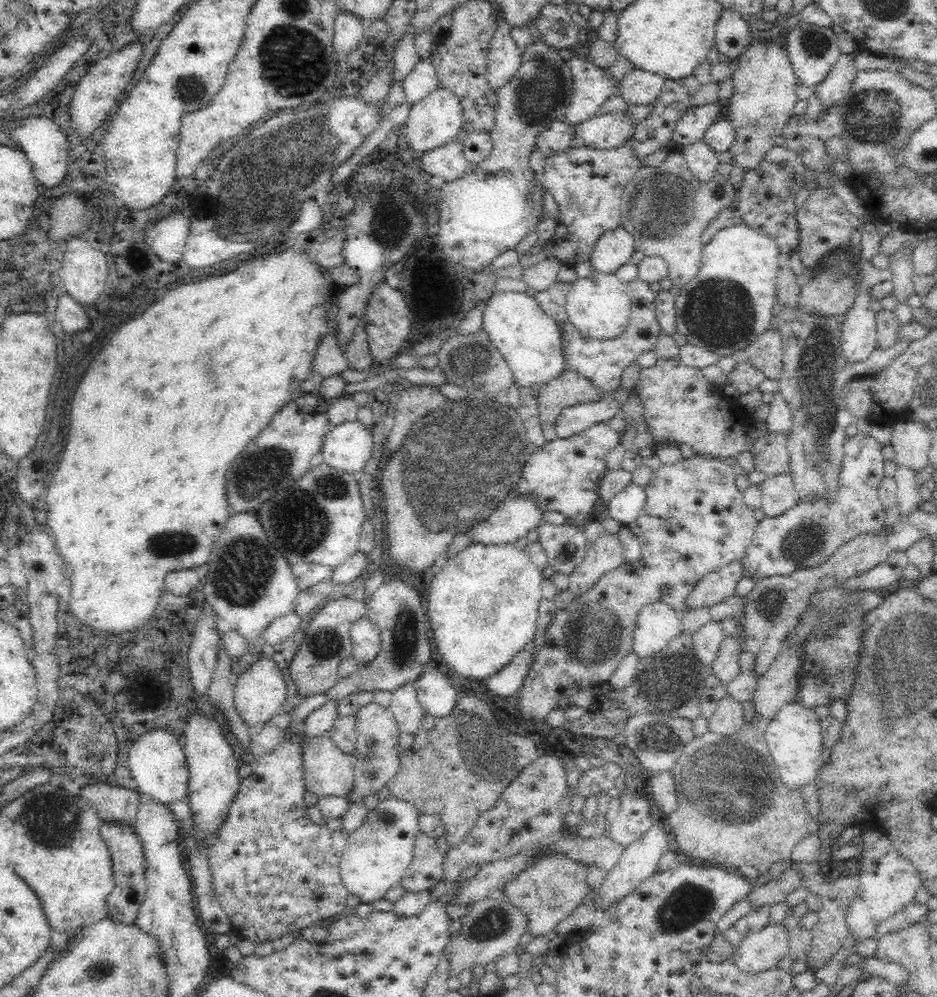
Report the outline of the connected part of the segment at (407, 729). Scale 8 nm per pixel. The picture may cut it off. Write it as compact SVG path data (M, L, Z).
M415 683L403 684L393 690L389 710L392 712L401 734L417 734L421 731L425 711L416 697Z

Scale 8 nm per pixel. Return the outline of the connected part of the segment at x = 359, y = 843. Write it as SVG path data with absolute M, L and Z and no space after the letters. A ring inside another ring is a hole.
M388 795L384 800L379 800L376 808L369 811L366 820L360 828L351 832L347 838L347 847L343 852L340 862L340 877L342 883L350 894L355 894L362 903L372 903L374 900L384 898L386 891L391 887L400 884L413 860L413 850L416 835L420 833L418 809L400 797Z

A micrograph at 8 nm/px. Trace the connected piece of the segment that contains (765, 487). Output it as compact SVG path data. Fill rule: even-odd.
M788 472L767 477L757 487L761 490L761 509L765 514L774 518L794 508L797 496L794 492L793 478Z

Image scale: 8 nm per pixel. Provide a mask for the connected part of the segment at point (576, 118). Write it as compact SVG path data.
M573 55L568 60L573 76L573 93L562 120L573 126L594 118L611 96L619 95L619 85L606 72L607 68Z

